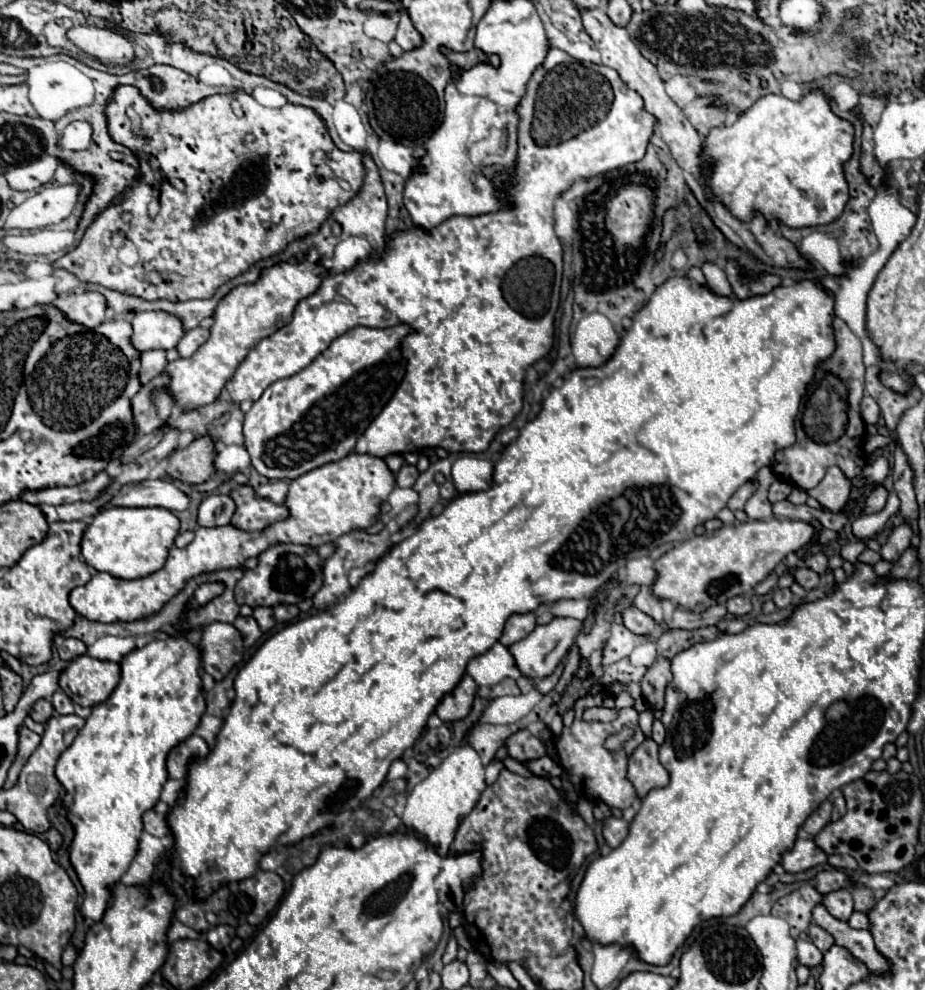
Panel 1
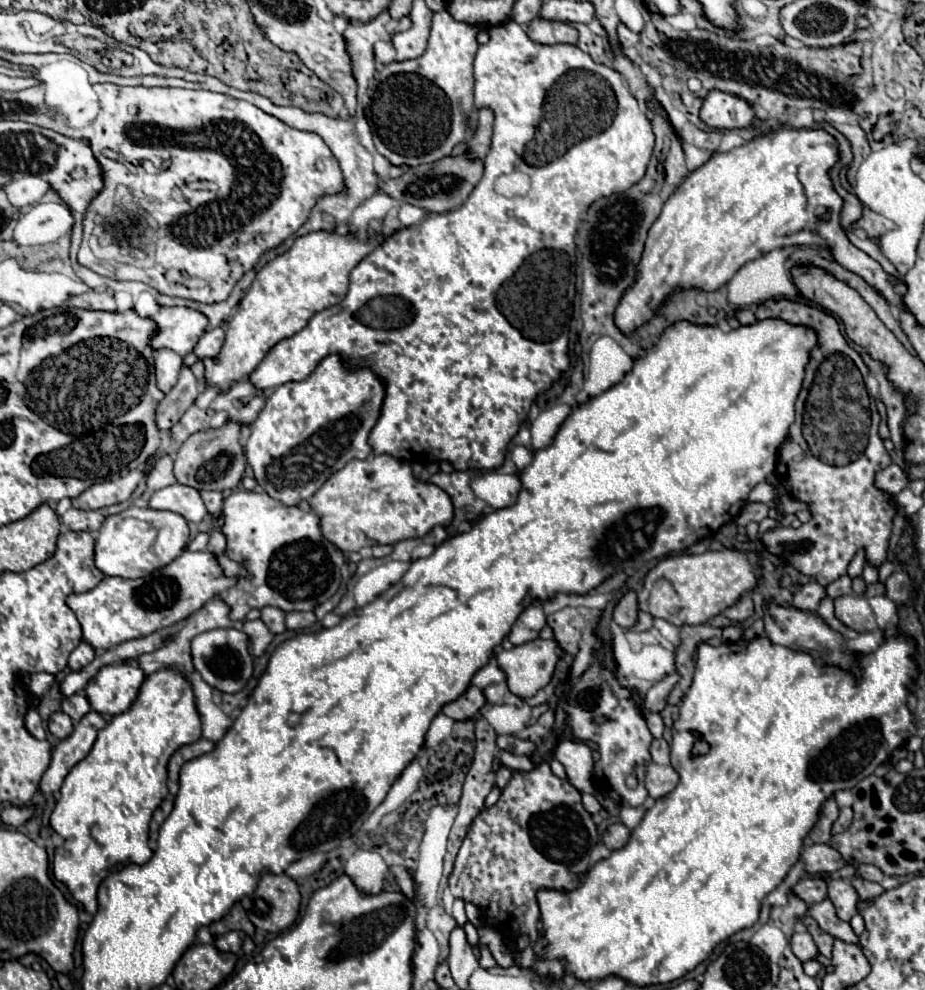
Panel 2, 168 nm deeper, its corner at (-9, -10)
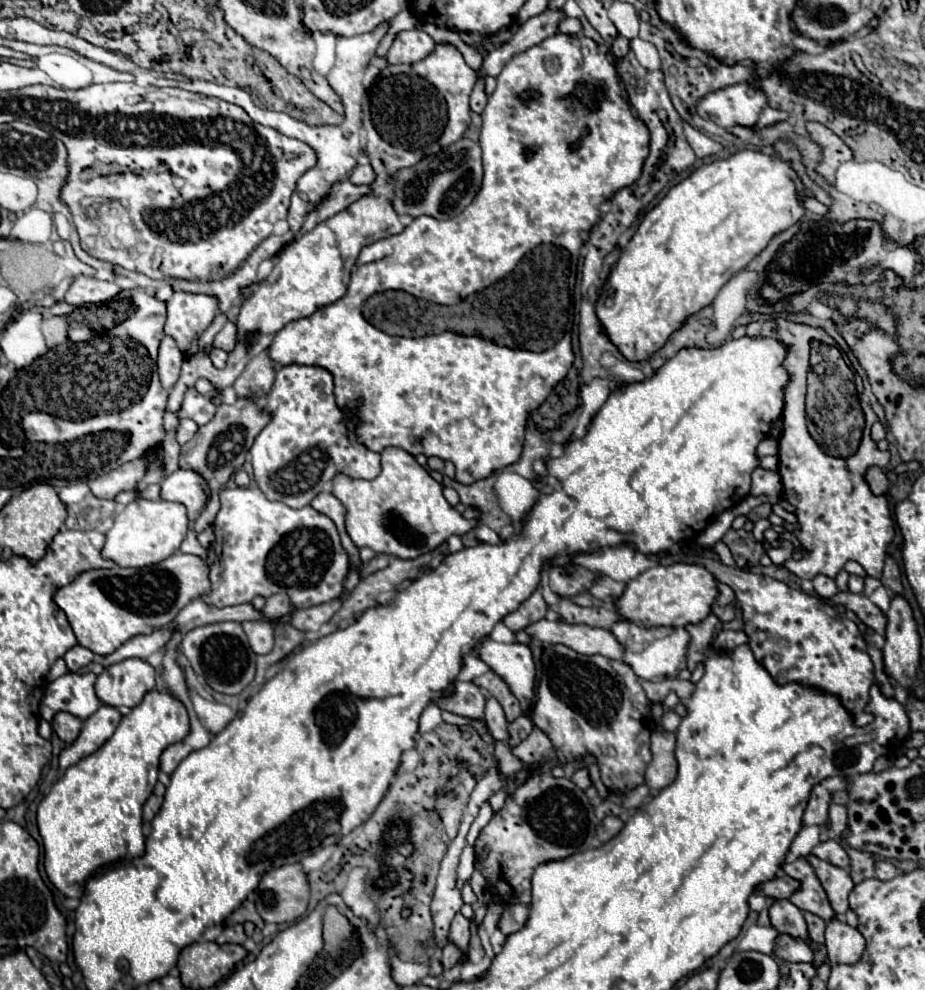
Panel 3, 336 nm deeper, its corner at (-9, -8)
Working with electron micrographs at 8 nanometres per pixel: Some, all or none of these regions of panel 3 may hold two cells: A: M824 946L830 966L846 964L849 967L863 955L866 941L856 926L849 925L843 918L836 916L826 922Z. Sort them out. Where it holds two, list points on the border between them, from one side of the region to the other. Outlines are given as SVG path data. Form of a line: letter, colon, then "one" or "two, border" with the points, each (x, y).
A: one

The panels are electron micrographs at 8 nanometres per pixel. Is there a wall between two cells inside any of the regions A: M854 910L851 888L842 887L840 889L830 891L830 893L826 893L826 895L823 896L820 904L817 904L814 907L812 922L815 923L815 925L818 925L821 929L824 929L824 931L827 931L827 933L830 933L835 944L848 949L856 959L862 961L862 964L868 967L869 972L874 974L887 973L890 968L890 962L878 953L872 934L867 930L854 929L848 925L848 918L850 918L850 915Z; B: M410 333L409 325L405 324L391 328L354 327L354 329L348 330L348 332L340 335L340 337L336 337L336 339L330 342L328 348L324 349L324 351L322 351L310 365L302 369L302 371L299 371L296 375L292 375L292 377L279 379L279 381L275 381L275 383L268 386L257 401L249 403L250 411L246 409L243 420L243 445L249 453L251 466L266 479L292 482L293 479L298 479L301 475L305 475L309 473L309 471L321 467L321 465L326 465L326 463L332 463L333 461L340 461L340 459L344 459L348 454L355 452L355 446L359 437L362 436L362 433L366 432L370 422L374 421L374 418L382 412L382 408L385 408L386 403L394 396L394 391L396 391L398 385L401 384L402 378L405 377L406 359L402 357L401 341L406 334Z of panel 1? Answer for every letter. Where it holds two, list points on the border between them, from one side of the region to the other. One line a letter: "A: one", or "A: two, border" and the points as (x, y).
A: two, border (820, 902), (832, 915), (846, 921)
B: one

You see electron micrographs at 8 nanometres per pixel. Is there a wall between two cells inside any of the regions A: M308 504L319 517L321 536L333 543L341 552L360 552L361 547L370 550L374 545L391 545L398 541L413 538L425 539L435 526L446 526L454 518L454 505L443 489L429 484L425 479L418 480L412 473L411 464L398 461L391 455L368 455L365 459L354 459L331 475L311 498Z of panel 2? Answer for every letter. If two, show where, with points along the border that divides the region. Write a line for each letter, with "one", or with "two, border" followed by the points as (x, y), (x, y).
A: one

